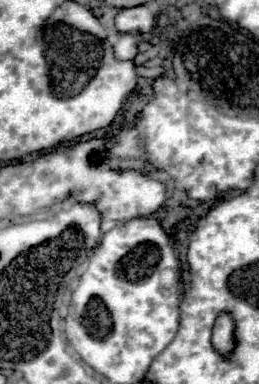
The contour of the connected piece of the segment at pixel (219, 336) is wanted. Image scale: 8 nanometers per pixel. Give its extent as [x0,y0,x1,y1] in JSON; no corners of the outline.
[212,314,234,354]

